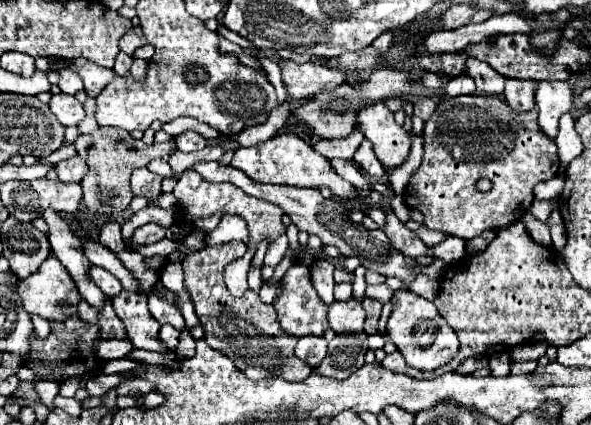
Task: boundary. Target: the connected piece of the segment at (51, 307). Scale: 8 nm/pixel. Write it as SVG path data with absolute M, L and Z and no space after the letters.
M49 256L35 274L29 274L25 280L21 280L17 294L21 296L23 310L27 314L39 314L51 322L67 320L77 312L77 304L81 300L79 292L75 290L75 282L71 282L71 276L67 274L67 270L63 270L63 264L55 256Z

